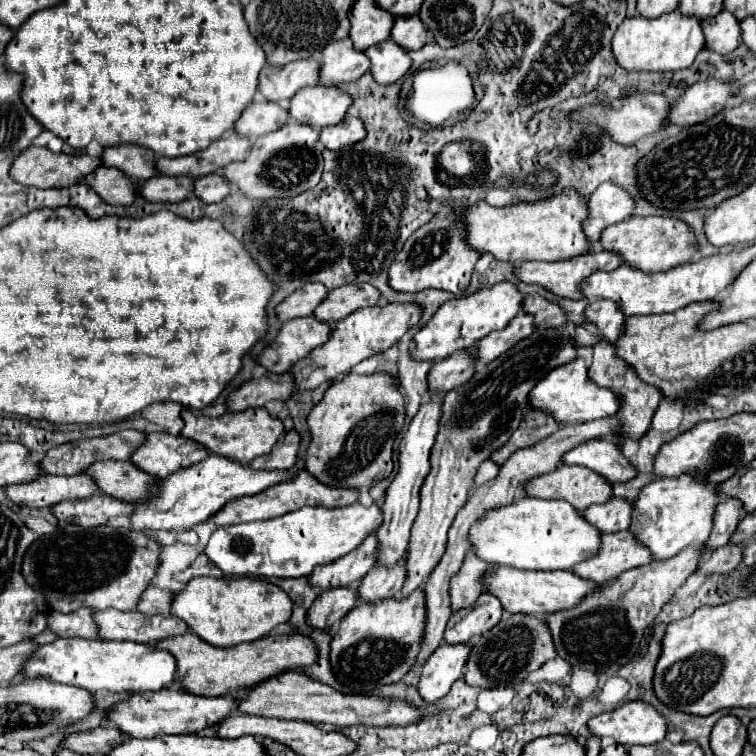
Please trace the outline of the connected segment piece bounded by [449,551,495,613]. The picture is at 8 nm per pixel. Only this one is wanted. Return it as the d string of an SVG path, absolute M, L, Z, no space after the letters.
M469 551L465 555L463 567L461 571L451 579L451 587L449 587L449 595L451 595L451 611L459 611L459 609L469 609L477 597L481 595L481 579L487 571L491 571L495 565L491 563L483 563L481 559L477 559L477 555L473 551Z

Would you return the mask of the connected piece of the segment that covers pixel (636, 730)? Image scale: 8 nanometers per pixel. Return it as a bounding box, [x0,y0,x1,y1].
[589,701,667,745]

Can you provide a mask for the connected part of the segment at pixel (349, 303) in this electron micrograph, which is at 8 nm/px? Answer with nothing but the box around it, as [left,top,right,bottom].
[313,283,381,323]

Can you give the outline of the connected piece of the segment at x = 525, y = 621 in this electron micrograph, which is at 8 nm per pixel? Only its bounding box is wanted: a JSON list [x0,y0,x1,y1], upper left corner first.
[463,615,555,687]

